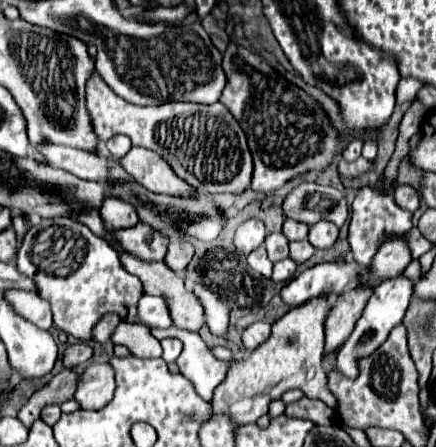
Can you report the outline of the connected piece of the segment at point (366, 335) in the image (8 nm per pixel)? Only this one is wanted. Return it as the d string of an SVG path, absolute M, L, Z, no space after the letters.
M396 277L390 281L382 281L378 287L374 287L374 293L370 295L362 317L358 319L352 335L346 339L346 343L338 349L336 353L336 363L334 369L338 369L338 373L342 373L344 377L358 377L358 361L362 357L370 357L370 353L374 353L382 341L386 341L386 337L390 335L390 329L394 329L394 325L402 323L402 317L410 305L412 299L412 281L408 277Z

